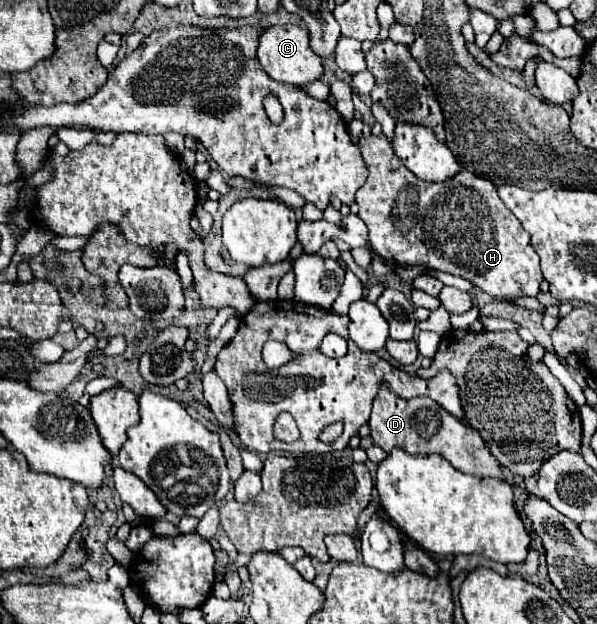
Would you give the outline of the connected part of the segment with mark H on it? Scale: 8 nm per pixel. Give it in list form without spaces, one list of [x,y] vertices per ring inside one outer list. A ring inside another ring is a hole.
[[[360,135],[356,145],[370,171],[366,185],[356,193],[356,203],[360,207],[358,215],[370,231],[370,247],[374,249],[374,253],[378,253],[384,261],[392,261],[398,265],[426,265],[458,275],[472,281],[478,289],[496,299],[538,295],[540,283],[544,281],[538,255],[530,245],[528,233],[514,217],[514,213],[508,211],[492,181],[470,171],[460,171],[456,177],[450,177],[444,183],[420,181],[414,173],[408,173],[408,169],[400,165],[400,159],[396,159],[396,153],[392,153],[386,135]]]

